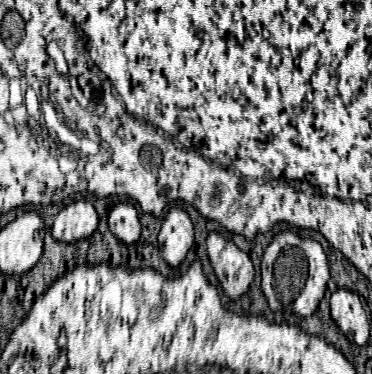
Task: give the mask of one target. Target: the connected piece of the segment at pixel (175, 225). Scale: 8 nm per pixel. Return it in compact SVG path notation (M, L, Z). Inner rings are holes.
M170 209L158 233L158 247L162 259L170 267L178 267L190 247L194 245L194 227L184 209Z

